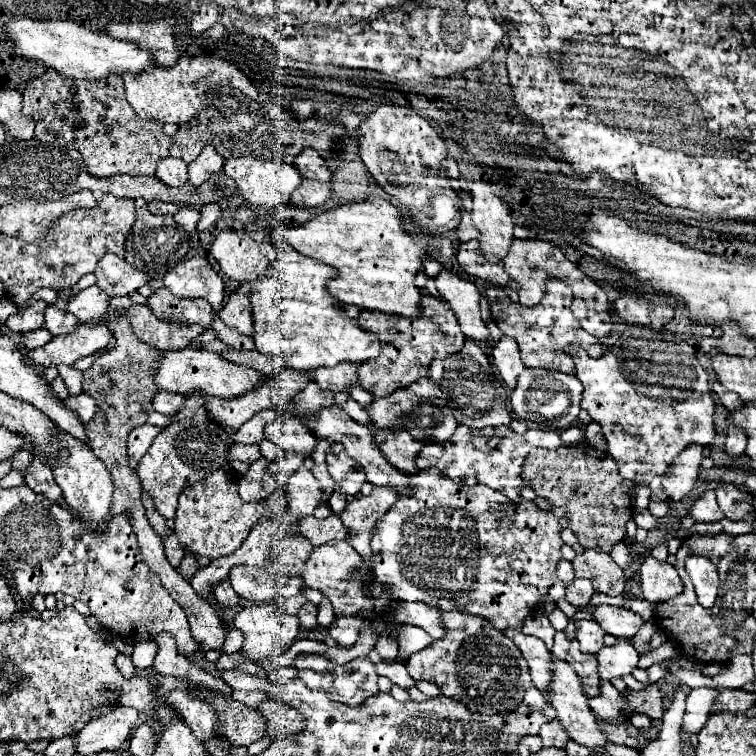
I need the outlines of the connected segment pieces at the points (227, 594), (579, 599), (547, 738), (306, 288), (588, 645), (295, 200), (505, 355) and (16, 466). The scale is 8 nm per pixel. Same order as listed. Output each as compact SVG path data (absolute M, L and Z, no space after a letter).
M223 579L223 581L215 587L213 593L215 593L215 599L217 599L221 605L233 607L233 605L237 605L237 601L239 601L239 595L233 591L229 579Z
M573 579L567 585L567 601L575 607L583 607L589 603L591 595L595 593L595 589L591 587L589 579Z
M553 719L553 721L545 723L541 727L541 733L539 735L543 739L543 747L559 747L559 749L563 749L565 743L569 741L569 735L563 729L563 725L559 723L559 719Z
M277 243L279 259L273 273L249 283L249 301L253 305L257 351L281 357L291 369L309 371L311 367L333 367L341 361L361 363L379 355L379 337L351 317L347 317L341 303L331 297L327 283L337 275L335 267L305 257L289 243Z
M581 619L575 623L577 631L577 641L581 643L581 649L585 653L597 653L601 647L603 647L603 637L605 637L605 631L593 621L593 619Z
M303 179L303 183L291 195L291 205L295 205L295 207L321 207L329 195L331 195L331 183Z
M503 335L491 349L493 355L493 363L501 373L501 379L509 385L515 387L517 385L517 377L521 375L521 371L525 369L525 365L521 363L519 357L519 345L513 337Z
M21 449L21 451L17 453L17 457L13 457L11 471L21 471L21 473L25 473L25 471L27 471L27 467L31 465L31 461L33 461L33 455L31 455L29 451Z

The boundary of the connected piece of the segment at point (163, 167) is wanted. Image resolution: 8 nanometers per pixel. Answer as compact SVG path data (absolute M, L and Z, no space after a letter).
M165 157L159 161L155 175L157 179L161 179L163 183L171 187L179 187L187 183L187 163L177 157Z

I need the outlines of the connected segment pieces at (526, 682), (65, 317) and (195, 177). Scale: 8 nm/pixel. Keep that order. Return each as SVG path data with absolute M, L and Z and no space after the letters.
M441 611L445 637L433 641L429 647L413 653L405 663L413 679L425 679L439 687L441 695L459 699L469 711L475 713L501 713L513 711L523 703L523 695L531 683L529 669L525 665L495 665L495 661L525 661L511 639L505 639L503 631L495 629L487 619L469 615L463 611Z
M47 305L45 311L45 327L53 333L53 335L63 335L63 333L71 333L77 325L77 319L63 309L57 309L53 305Z
M211 145L203 147L203 151L197 155L197 159L189 163L189 183L195 187L203 185L211 177L211 173L221 171L223 163L225 163L223 157Z

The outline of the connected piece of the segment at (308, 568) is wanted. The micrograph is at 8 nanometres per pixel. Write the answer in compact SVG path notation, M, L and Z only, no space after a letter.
M329 541L313 549L309 561L305 563L301 577L303 577L305 587L321 591L331 601L335 619L343 615L351 615L351 617L363 617L369 621L377 621L383 627L393 627L393 623L387 623L387 615L391 613L389 607L391 603L395 603L389 595L389 587L375 579L371 565L367 571L361 571L363 565L365 565L363 557L347 541Z

